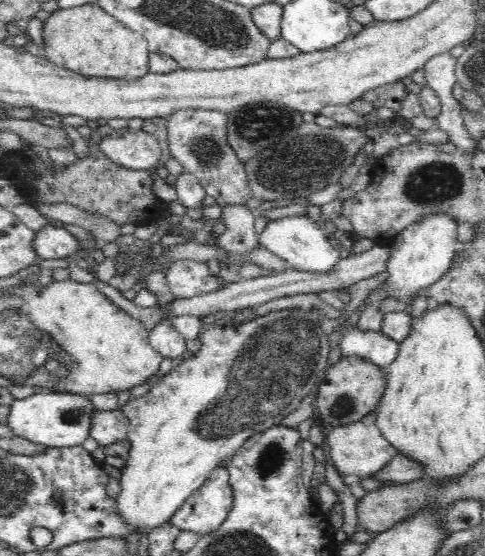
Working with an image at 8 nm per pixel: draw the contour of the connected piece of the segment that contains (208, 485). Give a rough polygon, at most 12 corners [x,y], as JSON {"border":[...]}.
{"border":[[225,467],[216,468],[170,522],[200,537],[233,507]]}

